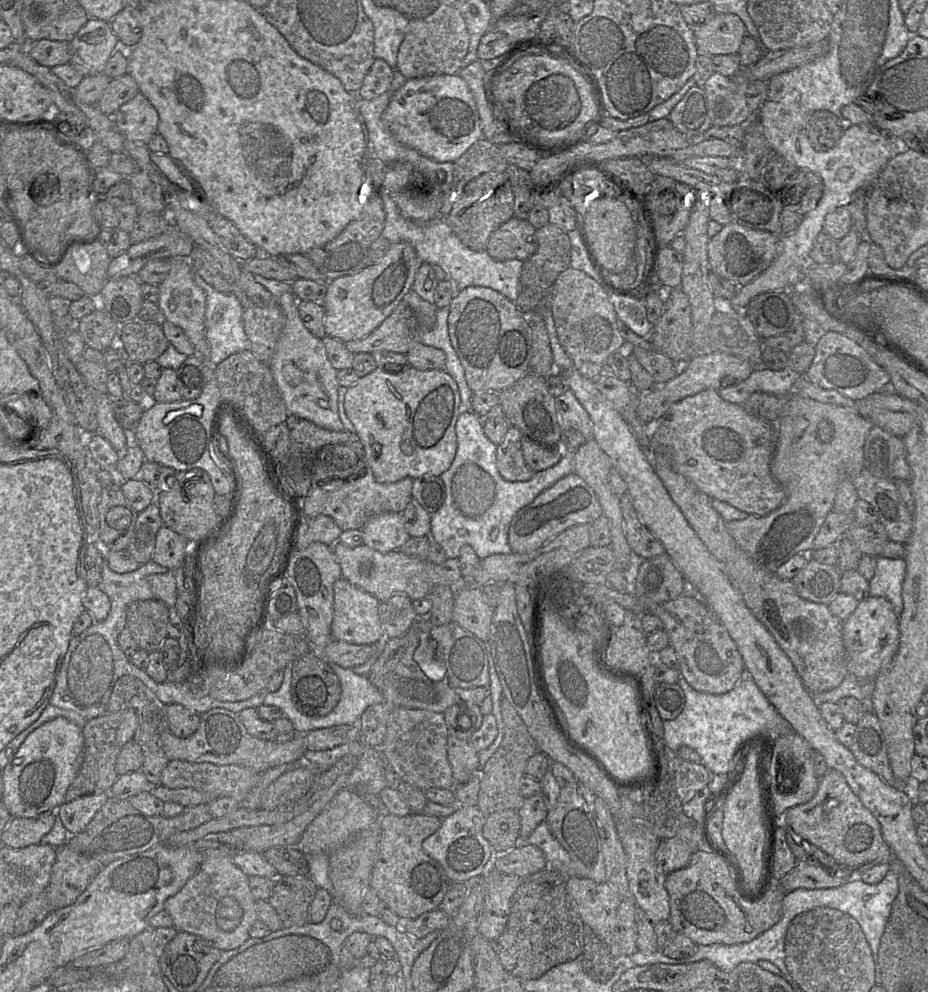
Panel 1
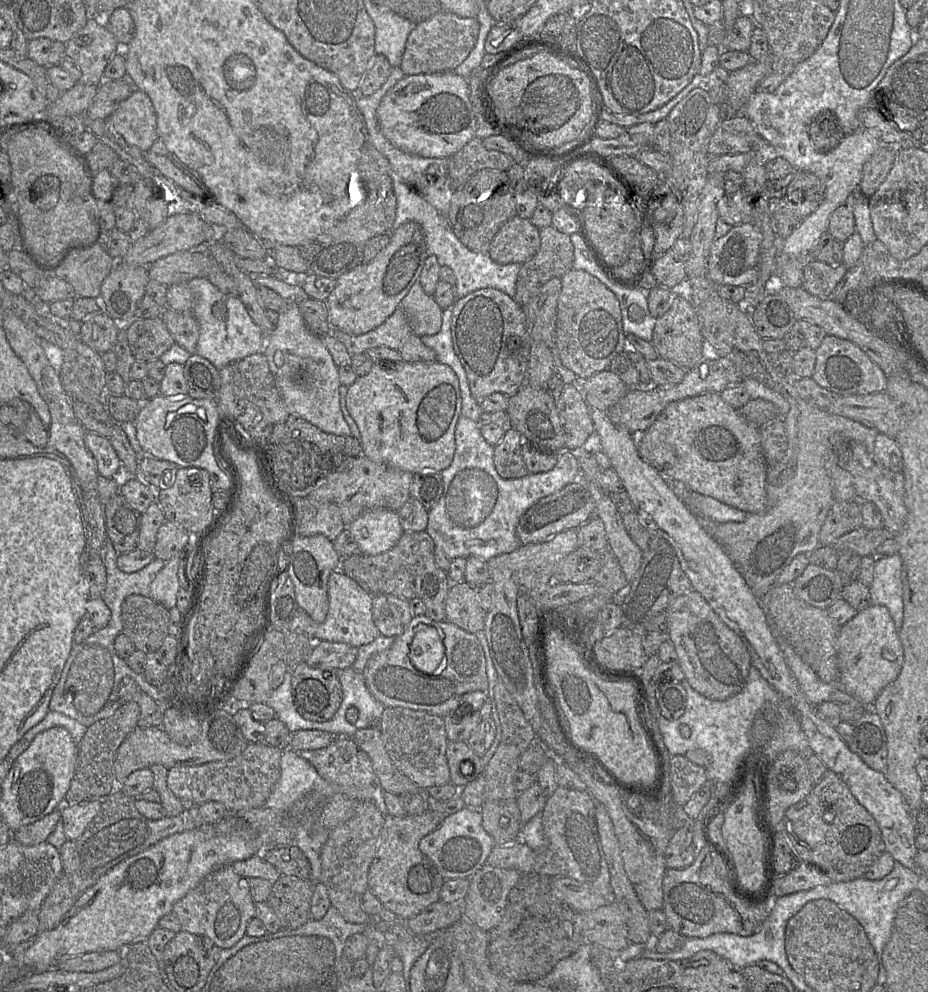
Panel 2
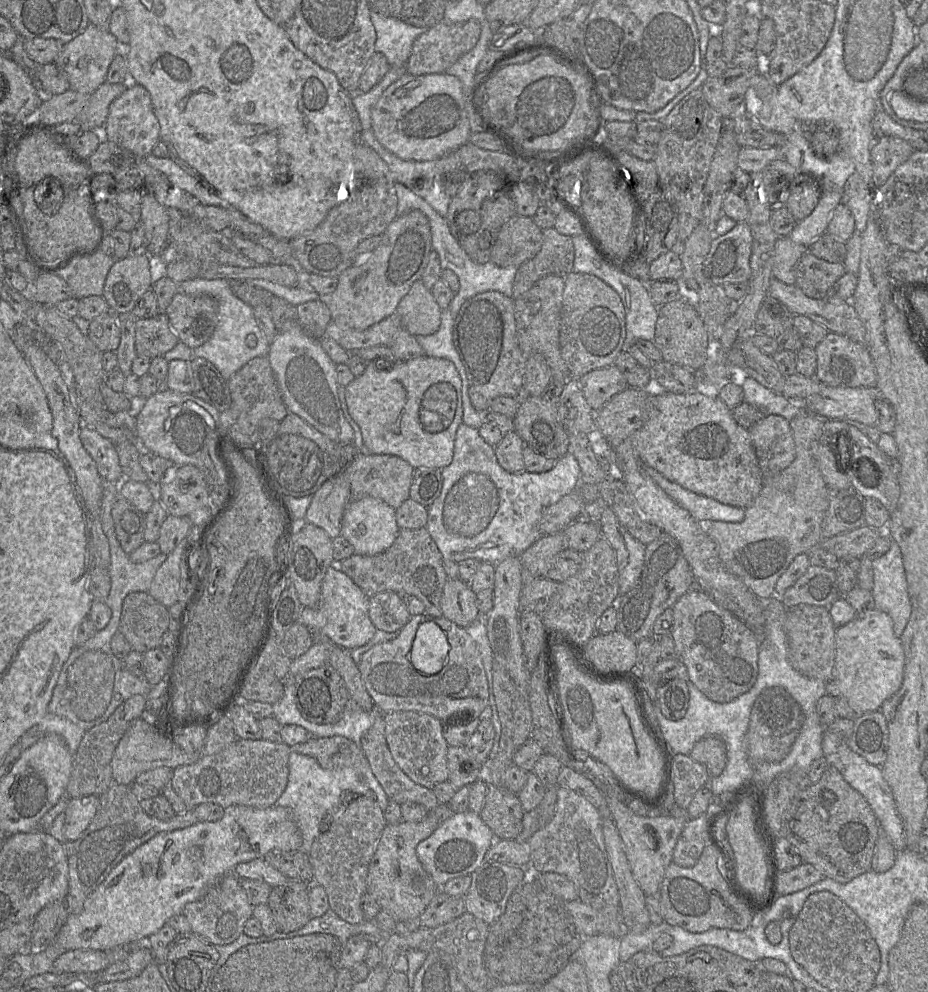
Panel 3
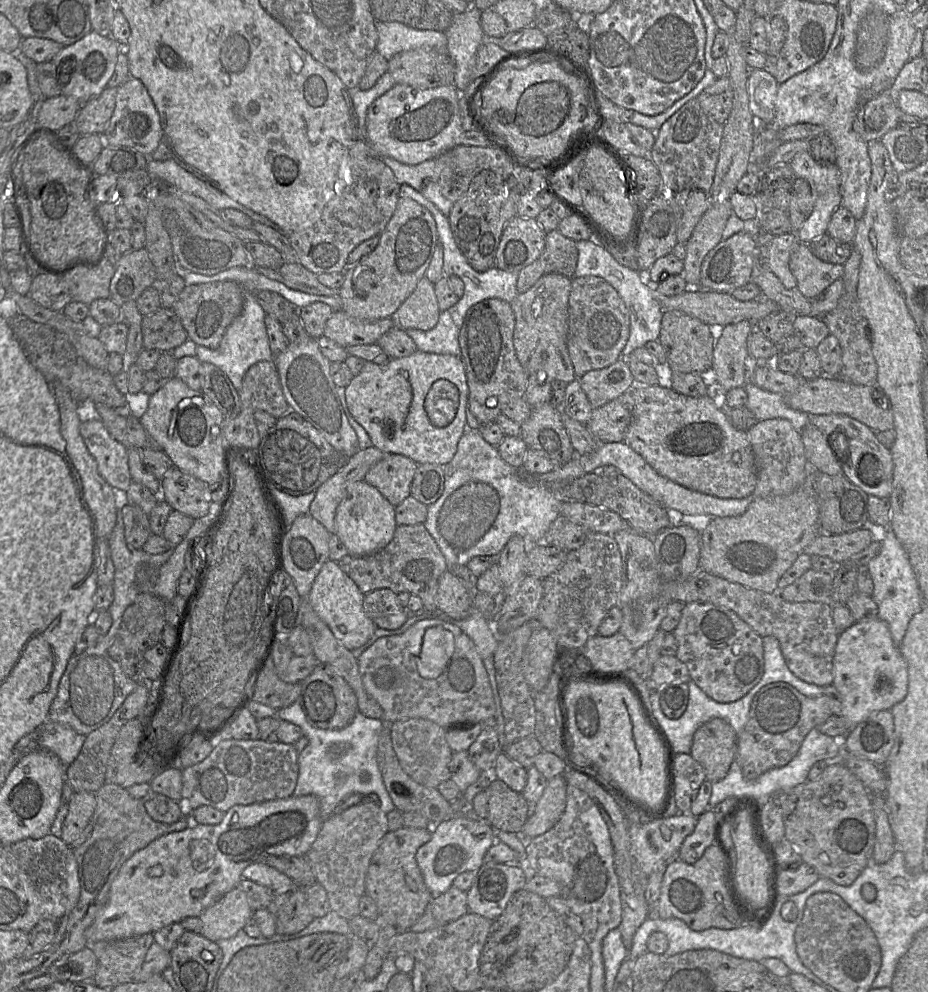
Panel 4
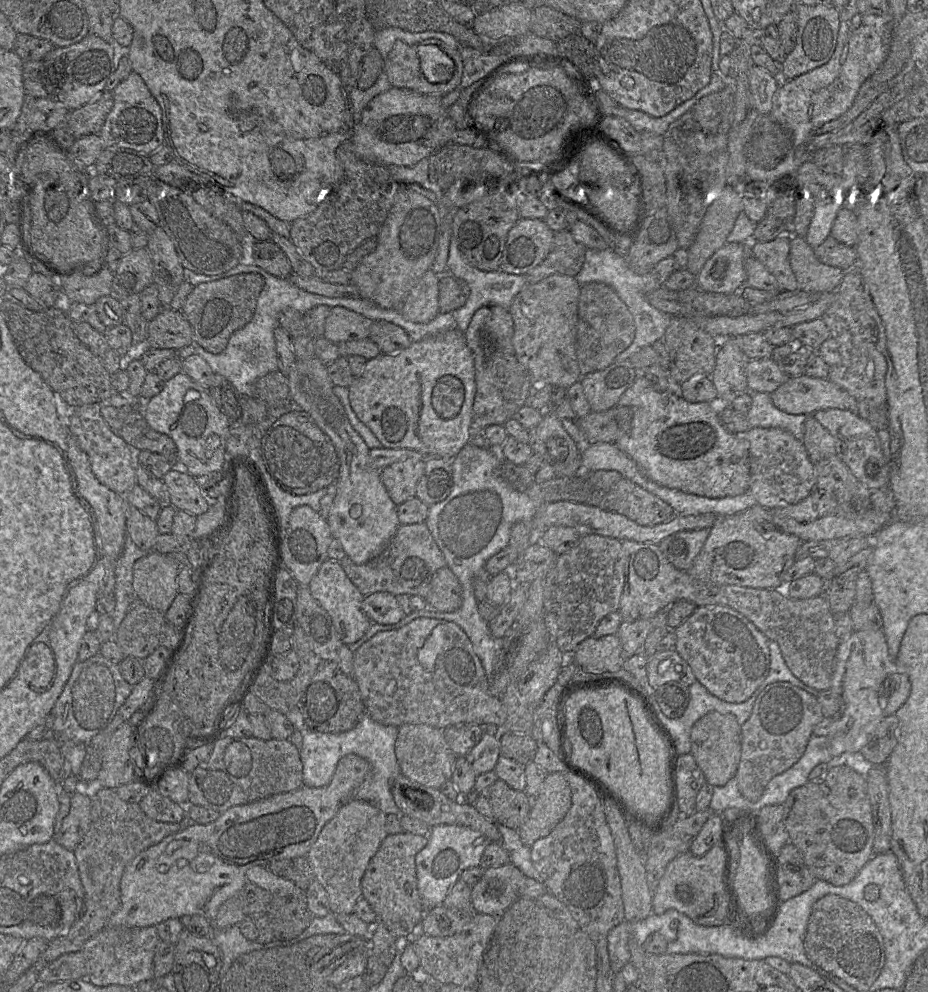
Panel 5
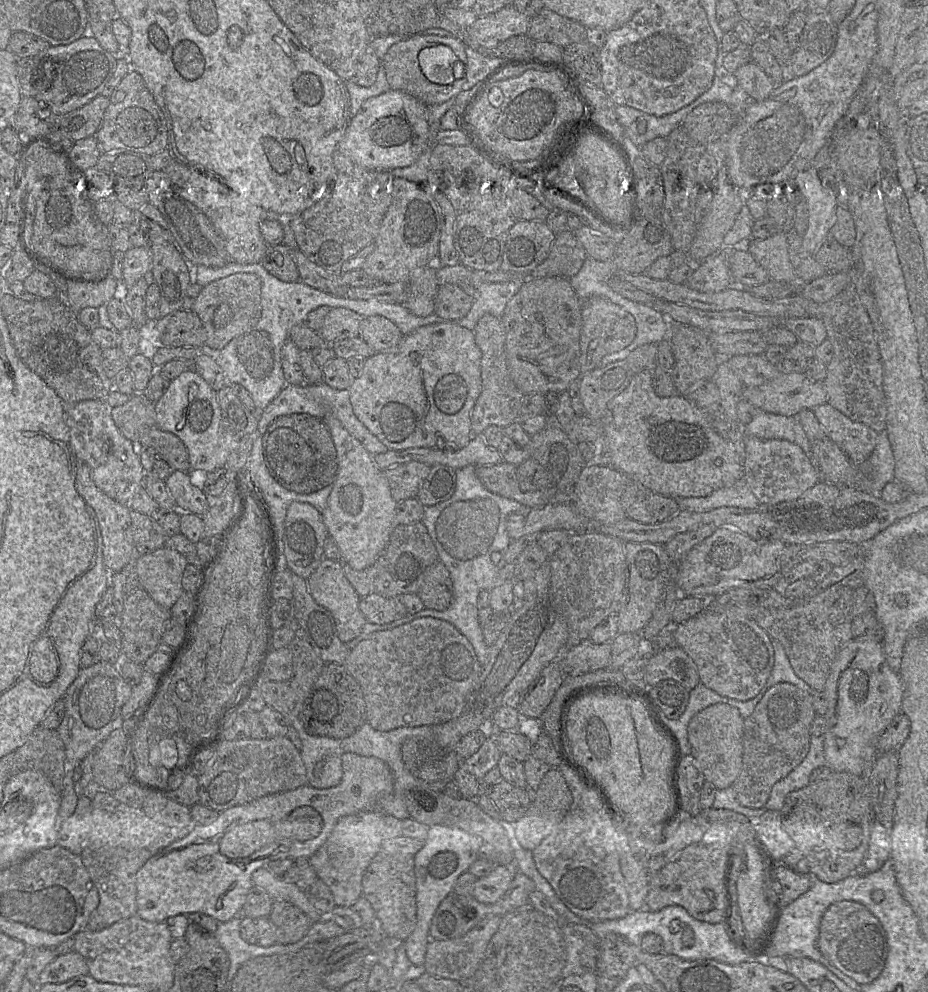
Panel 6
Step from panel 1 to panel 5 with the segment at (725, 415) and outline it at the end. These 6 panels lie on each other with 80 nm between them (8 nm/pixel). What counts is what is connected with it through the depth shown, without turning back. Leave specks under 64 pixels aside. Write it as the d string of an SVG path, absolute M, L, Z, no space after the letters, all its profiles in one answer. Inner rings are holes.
M637 371L635 381L615 406L618 423L616 446L635 461L649 480L661 486L708 498L737 496L749 491L749 444L744 436L730 433L722 426L718 417L718 410L724 404L722 399L692 403L680 395L678 386L673 384L670 391L659 392Z

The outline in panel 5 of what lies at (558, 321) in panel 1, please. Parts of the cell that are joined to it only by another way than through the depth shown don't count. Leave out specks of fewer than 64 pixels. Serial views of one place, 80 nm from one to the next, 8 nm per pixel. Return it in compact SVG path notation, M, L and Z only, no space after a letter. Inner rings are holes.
M591 282L580 286L576 356L581 376L602 370L627 349L635 337L635 323L627 306L608 285Z

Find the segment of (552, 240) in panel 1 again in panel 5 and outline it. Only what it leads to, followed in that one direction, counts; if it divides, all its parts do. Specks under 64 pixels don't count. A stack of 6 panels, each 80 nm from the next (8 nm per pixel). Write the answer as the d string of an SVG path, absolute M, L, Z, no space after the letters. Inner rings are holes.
M568 229L554 234L553 247L537 267L525 275L526 285L552 274L575 277L582 268L586 248L576 242Z

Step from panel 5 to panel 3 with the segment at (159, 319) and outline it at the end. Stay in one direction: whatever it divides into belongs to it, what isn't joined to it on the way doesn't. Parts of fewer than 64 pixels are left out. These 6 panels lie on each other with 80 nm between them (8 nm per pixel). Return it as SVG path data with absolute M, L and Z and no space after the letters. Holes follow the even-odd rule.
M165 313L135 323L135 350L138 357L153 359L172 350L179 339Z

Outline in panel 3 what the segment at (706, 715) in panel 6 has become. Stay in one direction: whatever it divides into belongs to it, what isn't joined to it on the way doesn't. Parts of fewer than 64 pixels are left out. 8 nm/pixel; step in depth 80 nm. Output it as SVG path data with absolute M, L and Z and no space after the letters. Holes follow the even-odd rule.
M718 736L700 739L693 746L689 756L706 767L709 778L719 776L727 763L726 745Z

